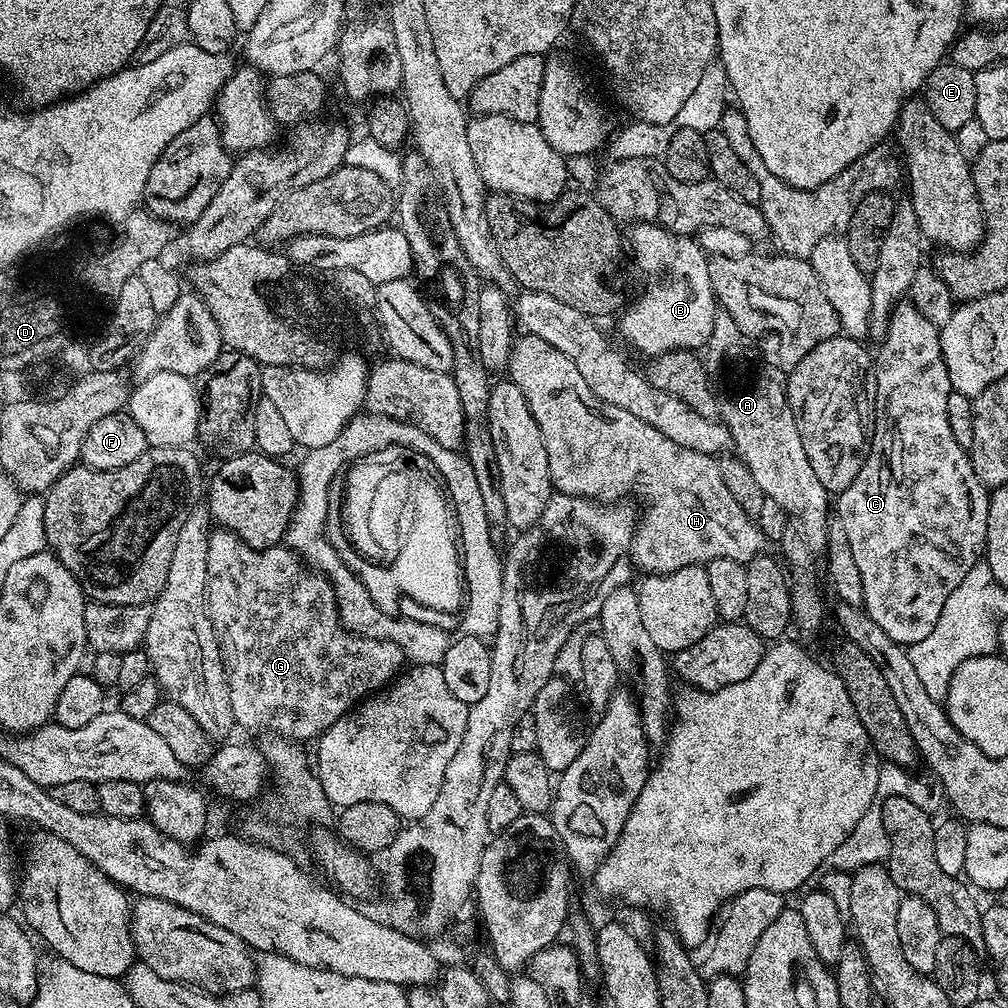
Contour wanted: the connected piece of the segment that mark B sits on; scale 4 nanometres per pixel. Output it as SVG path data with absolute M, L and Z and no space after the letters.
M643 222L633 223L631 228L632 233L629 236L627 233L626 240L632 243L632 256L640 271L640 297L619 313L621 338L630 347L637 348L644 358L660 356L664 352L703 349L710 338L710 330L714 330L714 318L718 311L716 289L712 287L708 273L709 257L692 236L679 236L669 228Z

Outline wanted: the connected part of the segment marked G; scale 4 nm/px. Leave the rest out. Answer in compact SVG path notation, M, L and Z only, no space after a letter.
M213 531L206 554L206 598L228 675L230 706L241 729L269 728L293 742L315 741L361 700L391 684L405 667L404 649L394 642L344 629L332 583L287 546L257 550L233 532Z

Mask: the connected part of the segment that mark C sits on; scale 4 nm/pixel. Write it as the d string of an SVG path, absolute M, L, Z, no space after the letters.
M901 302L897 304L892 311L892 316L888 322L887 334L879 343L874 358L874 367L876 369L876 394L874 397L874 427L870 432L870 443L868 445L868 457L858 470L858 478L846 486L846 490L839 493L834 500L834 516L842 526L846 534L846 542L850 546L850 554L854 554L854 566L858 566L858 578L862 586L864 611L886 630L894 642L905 646L911 646L922 642L938 626L938 614L942 614L942 606L946 606L946 598L975 564L981 563L984 556L984 543L988 533L988 497L989 489L985 488L978 474L974 474L971 455L962 447L958 446L954 434L950 434L950 418L946 418L946 402L953 391L950 375L947 373L945 361L941 352L939 343L939 329L932 323L926 321L922 314L918 313L916 307L910 302Z

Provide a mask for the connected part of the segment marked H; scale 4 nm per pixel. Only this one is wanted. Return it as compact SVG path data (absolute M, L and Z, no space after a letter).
M520 334L513 339L512 353L509 356L506 372L510 379L516 383L518 390L522 390L522 394L526 394L526 406L530 406L530 414L534 414L534 422L538 422L538 430L542 430L542 442L546 442L546 458L550 458L552 487L557 493L565 496L582 496L585 500L597 502L624 502L630 498L627 496L633 496L634 499L641 500L645 504L644 513L642 511L639 513L630 549L633 565L639 571L641 568L641 573L665 576L674 570L682 570L686 566L694 566L695 564L707 566L714 558L730 558L734 562L747 566L755 556L761 555L765 551L766 541L762 530L757 526L750 513L742 510L742 506L738 506L738 502L734 502L729 488L726 487L726 482L722 482L720 461L715 455L698 453L686 449L685 446L678 446L677 443L666 438L666 434L662 434L661 431L647 425L646 422L642 422L642 419L636 418L629 411L604 404L595 396L594 391L586 386L585 379L578 374L578 366L574 366L574 362L570 362L570 358L566 358L566 354L562 354L562 350L554 350L554 346L550 346L550 342L542 342L542 338L537 336Z

